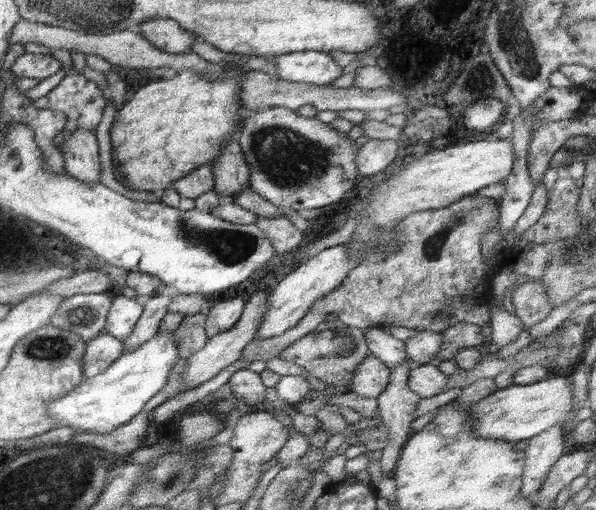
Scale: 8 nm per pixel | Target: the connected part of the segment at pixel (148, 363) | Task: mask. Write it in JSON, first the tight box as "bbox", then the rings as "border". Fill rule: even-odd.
{"bbox":[50,332,180,434],"border":[[[157,332],[150,341],[123,353],[107,370],[82,380],[74,391],[52,403],[50,417],[57,426],[70,426],[79,433],[105,434],[130,422],[164,388],[171,370],[180,359],[175,335],[176,332]]]}

